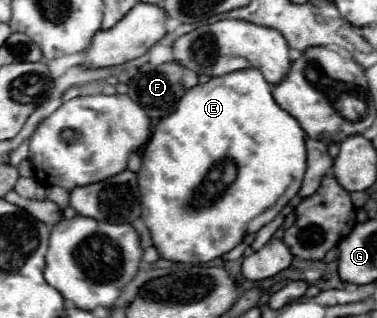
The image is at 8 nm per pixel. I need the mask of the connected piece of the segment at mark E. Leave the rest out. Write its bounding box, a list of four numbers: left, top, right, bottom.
[137,68,305,264]

